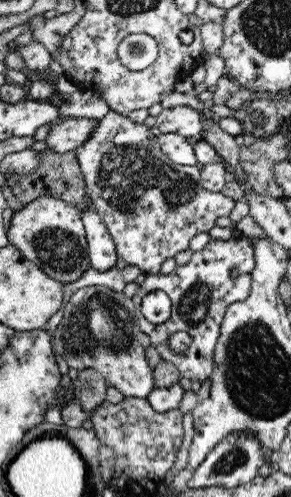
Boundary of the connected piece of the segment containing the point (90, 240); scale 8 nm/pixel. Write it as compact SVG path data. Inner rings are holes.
M93 206L80 209L84 224L90 265L97 271L107 271L116 266L117 252L111 233Z

